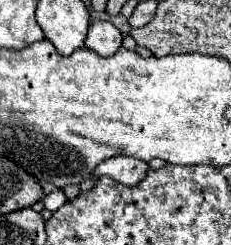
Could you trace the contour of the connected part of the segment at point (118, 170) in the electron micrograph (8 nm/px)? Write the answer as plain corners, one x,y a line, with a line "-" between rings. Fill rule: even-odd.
115,156
103,160
95,170
93,176
109,176
115,182
121,182
125,186
135,186
145,178
149,170
149,164
143,160
137,160
133,156

